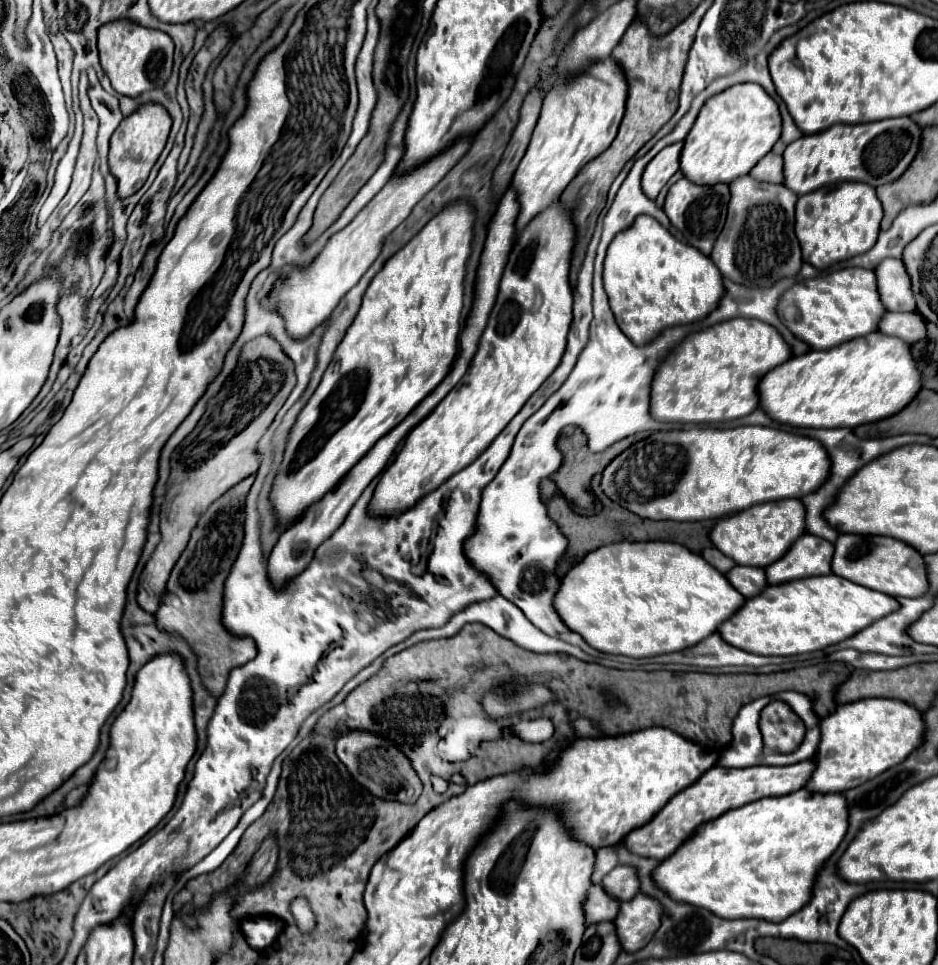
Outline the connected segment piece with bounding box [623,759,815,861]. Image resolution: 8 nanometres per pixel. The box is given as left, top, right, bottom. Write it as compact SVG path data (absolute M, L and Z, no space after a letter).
M801 761L787 767L747 767L747 769L727 769L727 767L711 767L705 771L697 783L685 787L685 791L679 791L673 795L667 805L645 825L635 827L629 831L623 839L623 845L641 857L653 857L653 859L665 859L669 857L689 835L691 831L719 815L723 815L729 809L737 809L741 805L747 805L755 799L771 797L771 795L787 795L797 789L801 789L809 775L815 769L815 761Z

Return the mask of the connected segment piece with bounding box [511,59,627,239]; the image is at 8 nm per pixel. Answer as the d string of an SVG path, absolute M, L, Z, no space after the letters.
M611 59L595 63L585 73L559 85L543 101L541 115L533 129L529 147L517 165L511 187L517 193L519 215L515 221L515 239L525 223L553 205L573 177L597 155L601 155L617 135L627 97L625 75Z

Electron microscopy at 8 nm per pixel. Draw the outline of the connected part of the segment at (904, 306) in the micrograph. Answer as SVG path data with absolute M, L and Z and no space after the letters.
M885 259L877 265L875 269L877 275L877 287L883 305L887 311L915 311L915 301L913 301L913 291L909 285L909 273L905 273L905 265L901 259Z

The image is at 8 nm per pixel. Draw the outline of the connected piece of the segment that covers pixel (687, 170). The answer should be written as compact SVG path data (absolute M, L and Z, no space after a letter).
M739 83L711 97L685 139L681 171L697 185L731 183L757 165L781 137L781 115L777 103L757 83Z

